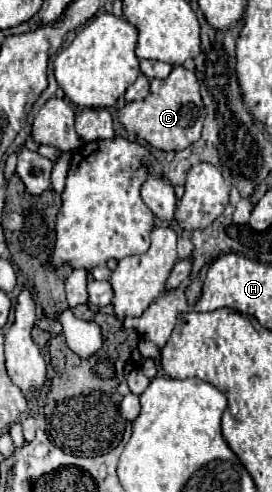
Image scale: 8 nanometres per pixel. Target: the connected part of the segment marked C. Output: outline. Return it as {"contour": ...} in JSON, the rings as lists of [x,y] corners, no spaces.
{"contour":[[[177,65],[167,79],[153,79],[151,93],[143,101],[127,103],[119,111],[121,125],[147,141],[151,147],[161,151],[181,151],[201,137],[201,127],[205,119],[205,107],[199,93],[199,81],[193,71]]]}

